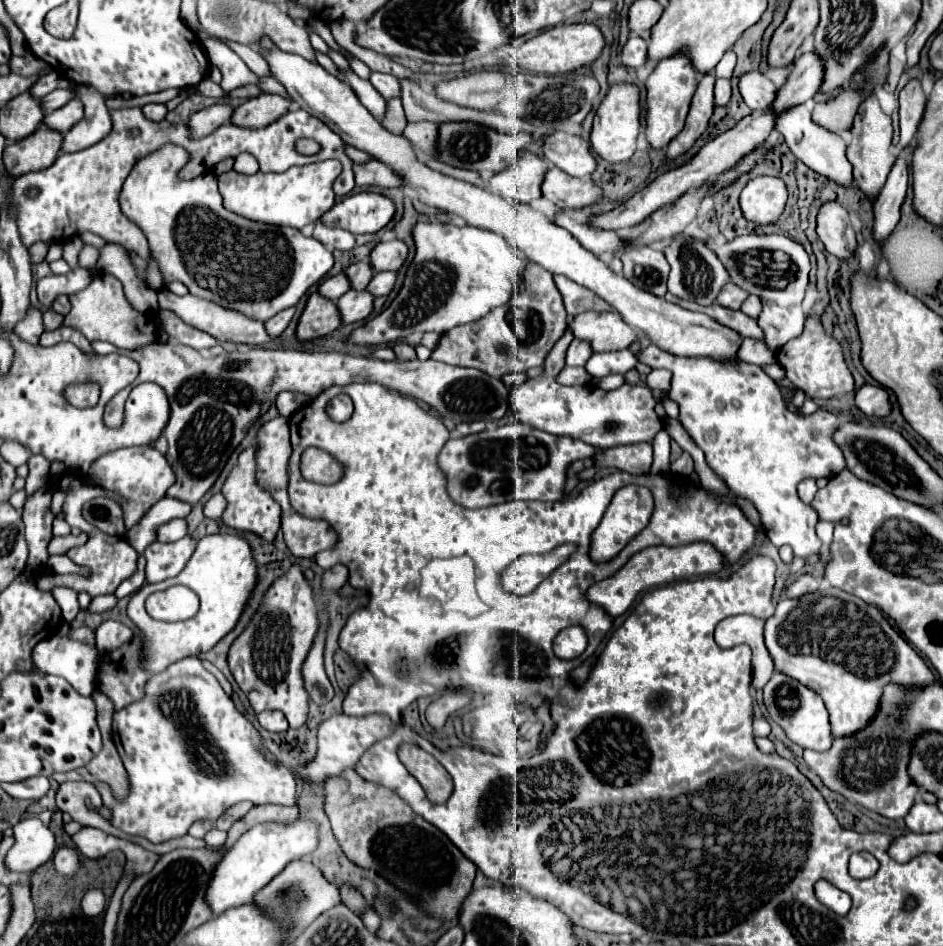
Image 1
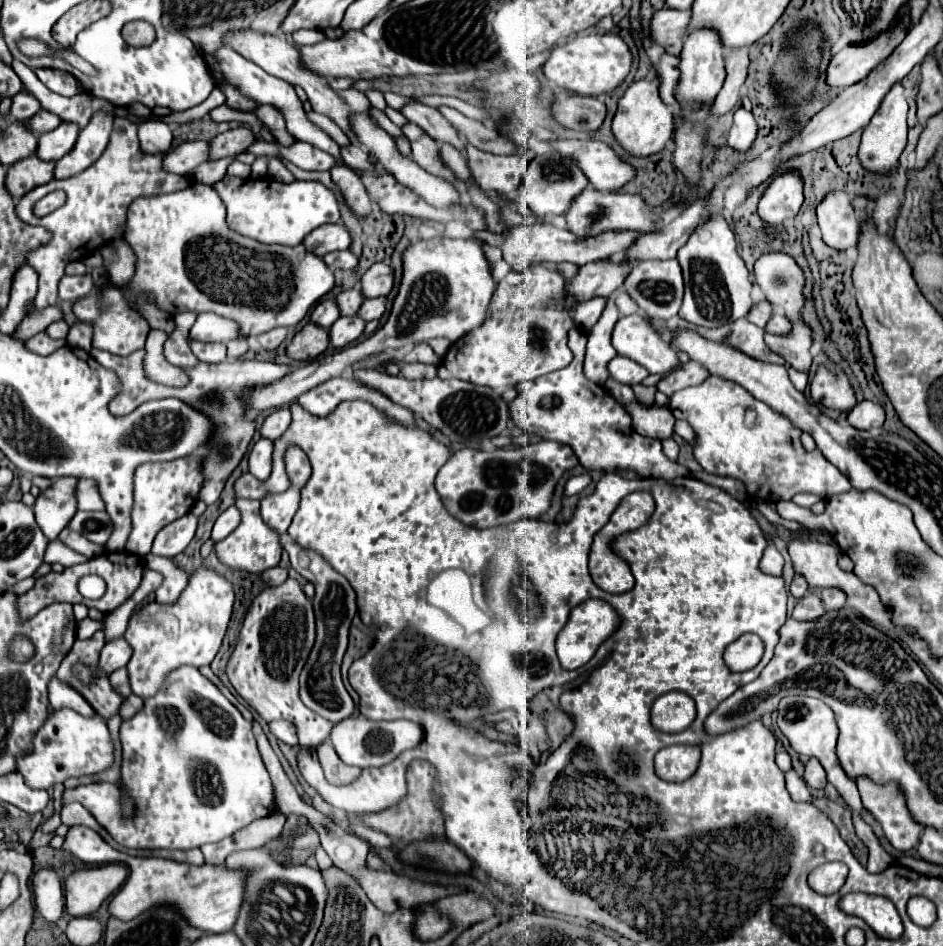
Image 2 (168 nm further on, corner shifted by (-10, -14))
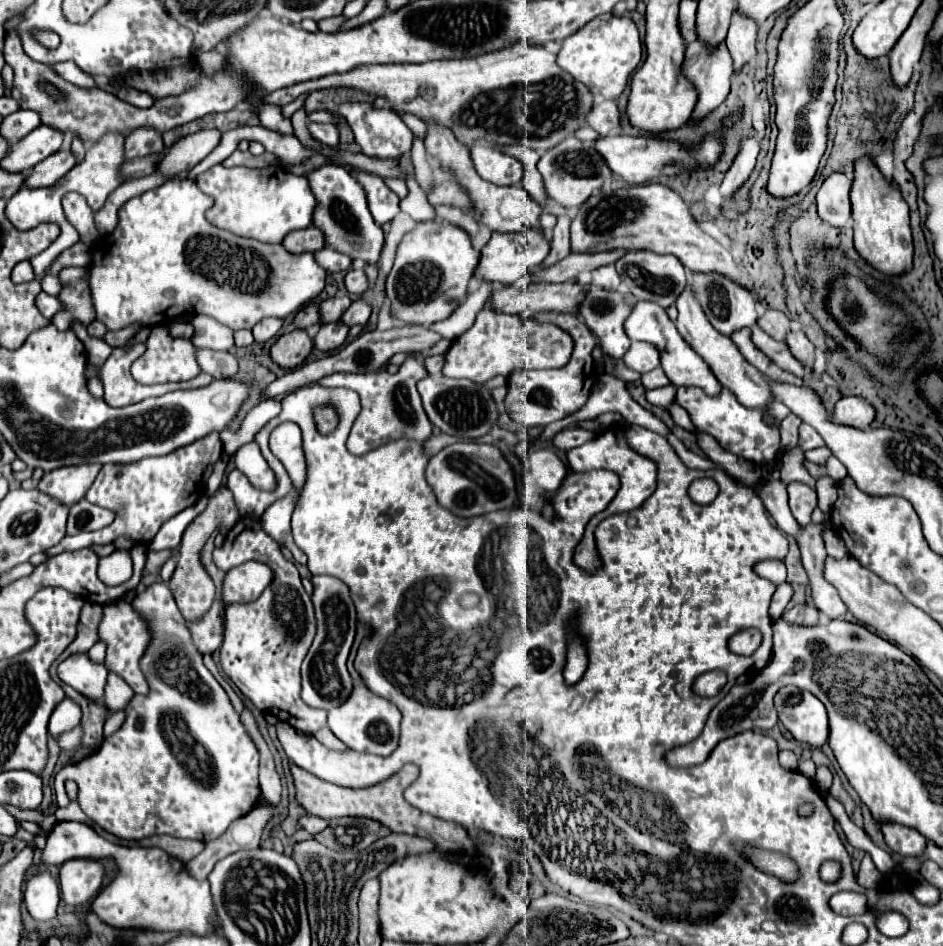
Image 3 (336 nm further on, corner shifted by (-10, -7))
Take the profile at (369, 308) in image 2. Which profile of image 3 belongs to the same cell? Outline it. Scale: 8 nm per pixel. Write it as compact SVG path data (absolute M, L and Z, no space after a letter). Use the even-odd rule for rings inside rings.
M360 297L360 299L356 299L356 301L352 303L352 307L346 309L346 313L342 315L342 321L344 321L346 325L366 325L370 313L372 313L370 303L366 303L366 299Z

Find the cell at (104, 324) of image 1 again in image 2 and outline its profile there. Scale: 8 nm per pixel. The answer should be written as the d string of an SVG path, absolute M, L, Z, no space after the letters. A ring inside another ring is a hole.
M108 288L102 296L94 298L94 296L86 296L74 302L74 314L78 316L78 320L82 322L92 322L94 326L94 340L92 346L98 350L106 350L110 354L116 356L128 356L134 350L144 348L146 336L150 332L150 326L144 322L144 318L134 312L126 298L122 296L122 292L118 288Z

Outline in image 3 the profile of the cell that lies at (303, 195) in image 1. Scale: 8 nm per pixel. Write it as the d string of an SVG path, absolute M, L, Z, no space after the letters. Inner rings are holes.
M214 165L196 177L198 187L210 195L216 203L206 213L206 219L216 227L234 231L234 235L246 235L264 243L282 243L282 239L296 229L312 225L316 209L316 197L306 177L286 173L282 167L268 169L246 169L246 167L224 167Z

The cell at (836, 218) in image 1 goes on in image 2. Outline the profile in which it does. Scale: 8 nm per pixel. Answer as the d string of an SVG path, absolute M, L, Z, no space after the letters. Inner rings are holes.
M842 190L828 192L816 208L822 240L838 250L852 252L858 244L860 222L856 220L850 196Z

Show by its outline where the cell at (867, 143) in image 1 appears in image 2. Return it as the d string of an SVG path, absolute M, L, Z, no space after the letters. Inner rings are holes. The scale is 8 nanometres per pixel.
M898 82L884 96L878 112L874 114L874 118L870 120L870 124L866 126L866 130L862 134L862 144L860 144L860 154L858 156L860 156L862 166L866 166L866 170L878 172L878 174L888 174L896 168L898 158L900 158L900 154L906 146L906 114L908 114L906 90Z

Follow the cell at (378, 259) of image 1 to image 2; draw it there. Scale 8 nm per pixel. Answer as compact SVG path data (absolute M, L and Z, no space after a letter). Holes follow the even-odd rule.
M378 262L370 270L366 270L360 278L362 284L362 294L364 298L378 298L386 296L392 290L394 284L394 274L388 262Z

